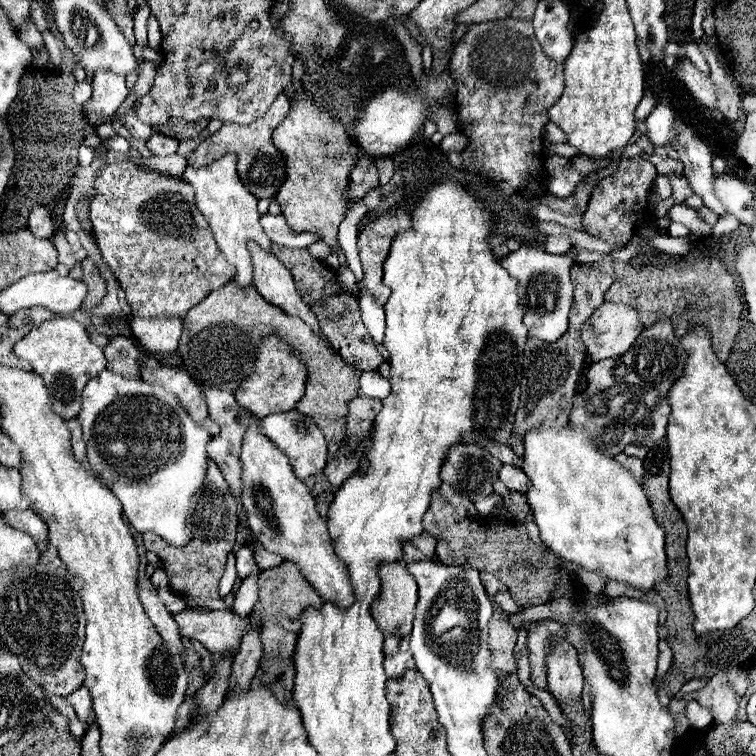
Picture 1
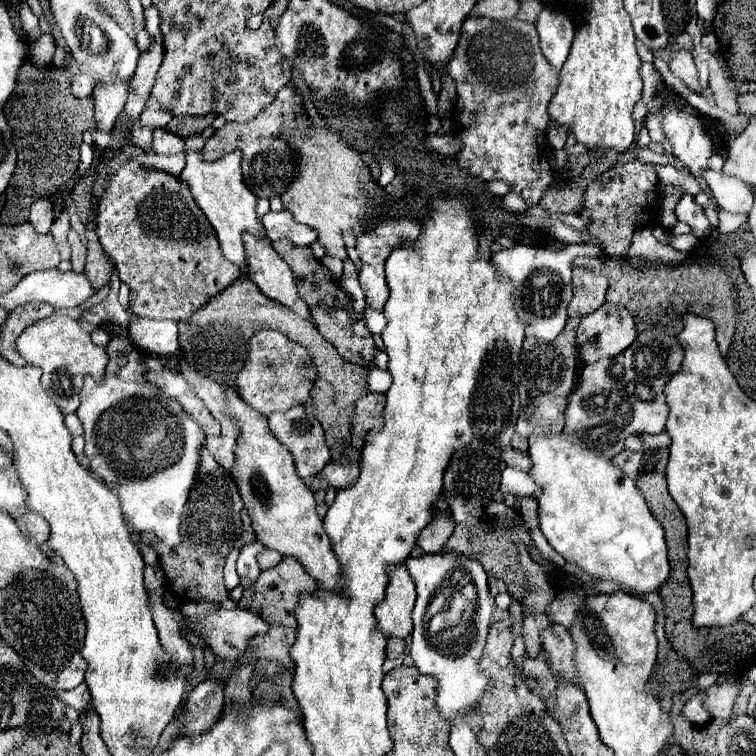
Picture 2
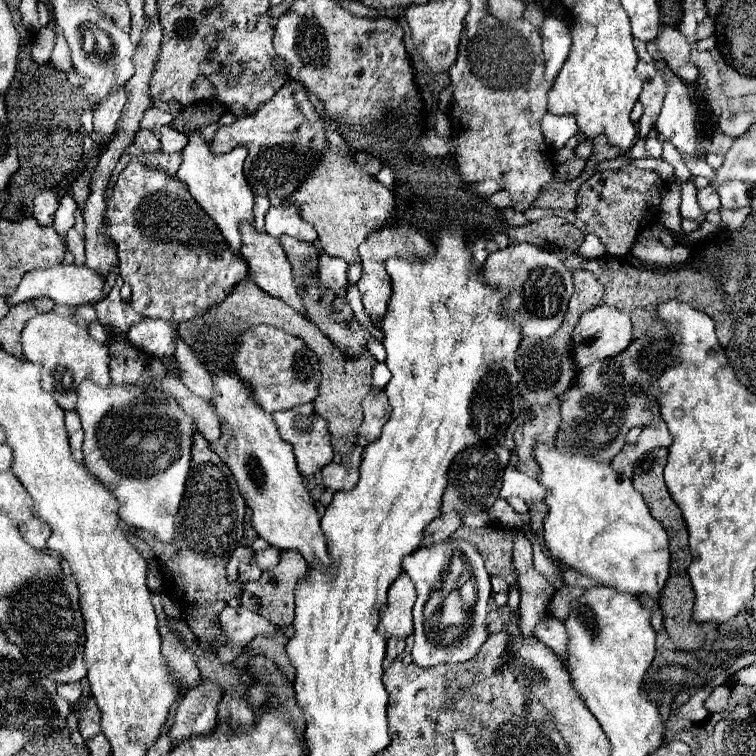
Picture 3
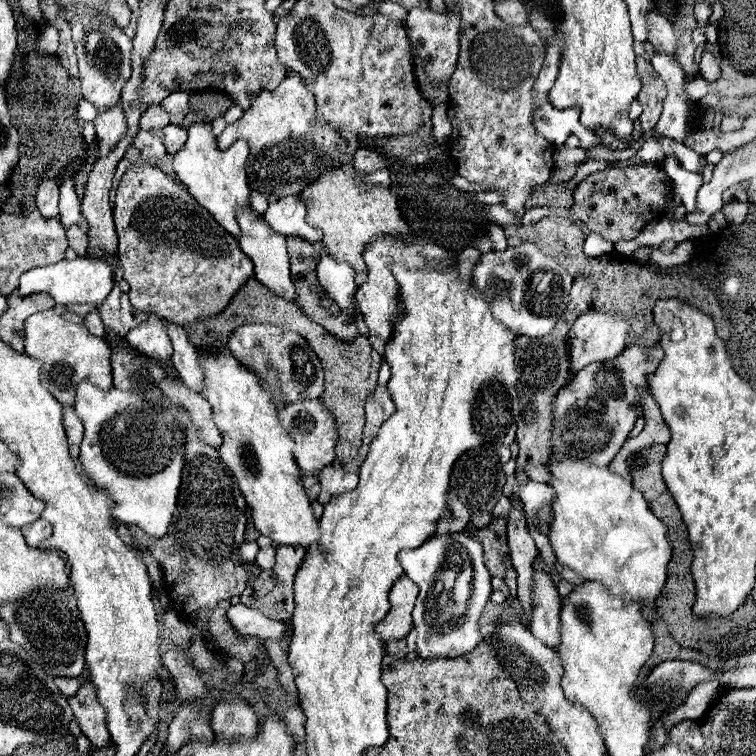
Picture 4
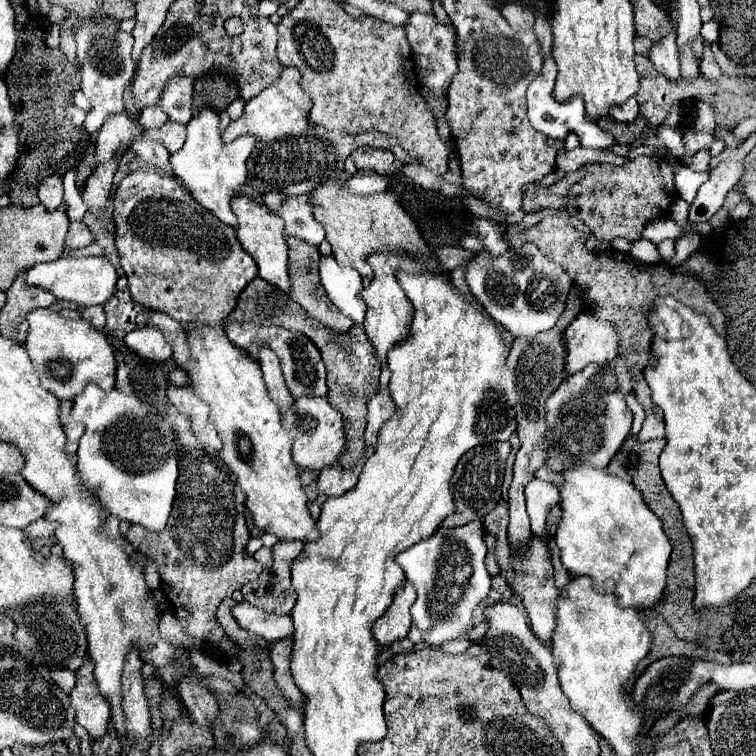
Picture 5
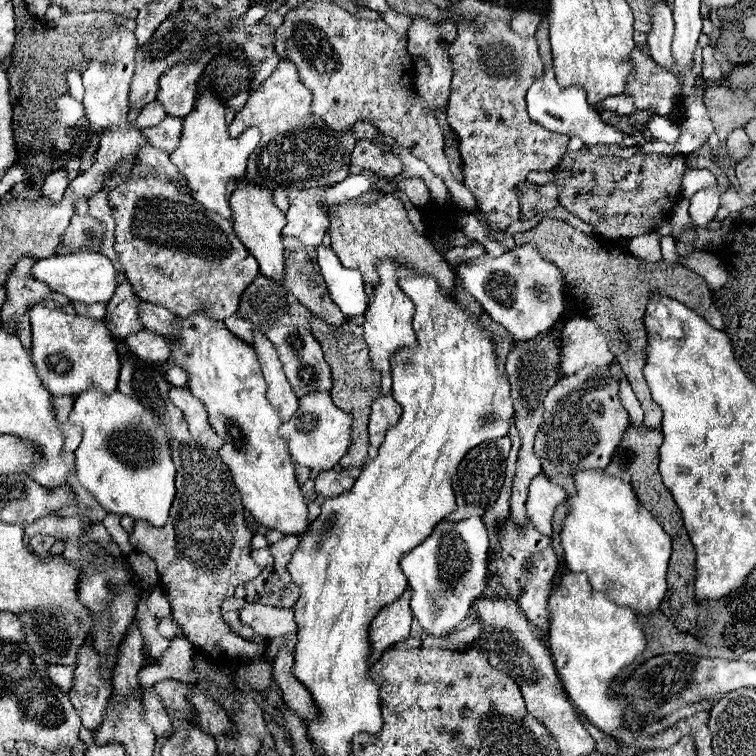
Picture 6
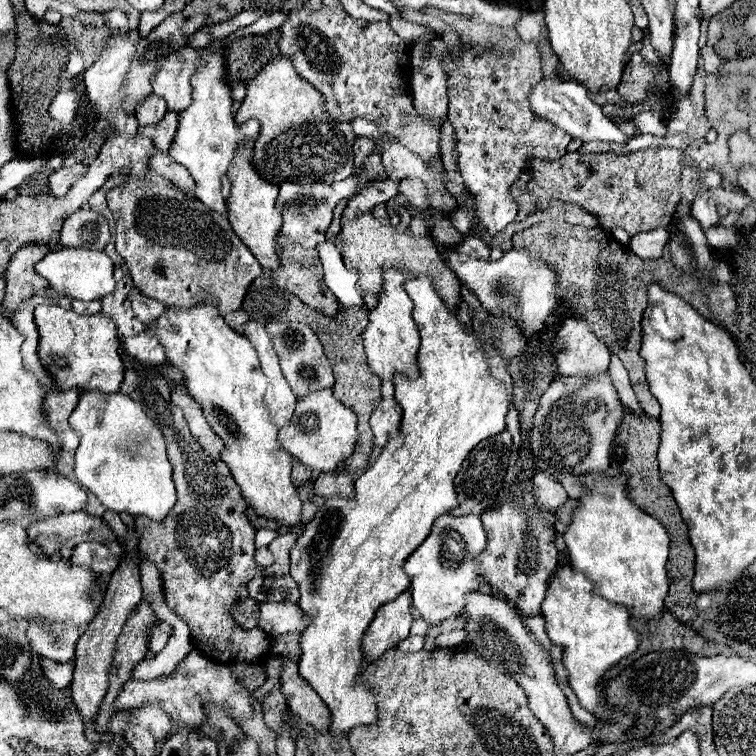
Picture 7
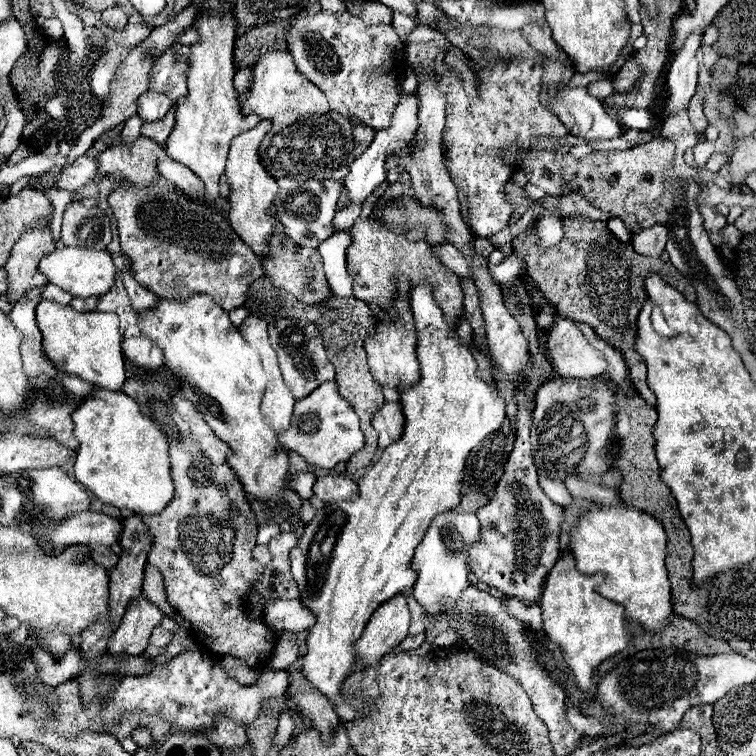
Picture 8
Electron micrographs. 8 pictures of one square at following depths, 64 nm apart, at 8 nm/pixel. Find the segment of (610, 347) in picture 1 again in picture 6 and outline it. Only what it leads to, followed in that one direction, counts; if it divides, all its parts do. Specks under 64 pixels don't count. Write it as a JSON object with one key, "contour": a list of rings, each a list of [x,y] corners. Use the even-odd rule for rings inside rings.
{"contour":[[[570,318],[560,334],[560,370],[576,374],[582,368],[606,368],[614,360],[606,336],[586,318]]]}

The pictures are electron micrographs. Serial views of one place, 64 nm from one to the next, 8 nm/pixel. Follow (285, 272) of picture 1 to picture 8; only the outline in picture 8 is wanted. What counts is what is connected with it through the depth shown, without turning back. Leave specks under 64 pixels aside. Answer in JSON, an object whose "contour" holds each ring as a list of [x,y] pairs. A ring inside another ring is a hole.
{"contour":[[[260,120],[258,126],[238,134],[232,144],[230,144],[230,156],[228,156],[228,162],[226,162],[226,178],[228,178],[228,186],[230,186],[230,212],[228,212],[228,218],[230,218],[230,226],[234,228],[234,232],[258,254],[262,256],[266,250],[268,250],[268,238],[272,236],[272,220],[270,220],[270,212],[268,212],[268,206],[272,204],[276,192],[278,192],[278,186],[274,182],[274,178],[268,174],[268,170],[262,166],[260,158],[258,158],[258,148],[260,148],[260,142],[262,138],[266,136],[266,132],[270,132],[272,128],[272,122],[270,120]]]}

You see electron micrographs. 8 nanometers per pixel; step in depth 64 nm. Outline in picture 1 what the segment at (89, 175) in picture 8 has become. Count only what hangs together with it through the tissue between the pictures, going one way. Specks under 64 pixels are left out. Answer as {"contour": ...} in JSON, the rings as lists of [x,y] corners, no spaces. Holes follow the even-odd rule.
{"contour":[[[36,206],[30,212],[30,220],[28,220],[28,228],[32,230],[34,236],[38,238],[50,238],[54,232],[52,220],[50,220],[50,212],[46,206]]]}

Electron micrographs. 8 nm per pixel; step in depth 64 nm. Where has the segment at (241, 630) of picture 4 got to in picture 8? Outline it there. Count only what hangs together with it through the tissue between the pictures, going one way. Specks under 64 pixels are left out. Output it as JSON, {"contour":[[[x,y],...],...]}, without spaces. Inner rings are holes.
{"contour":[[[276,600],[272,606],[264,606],[264,622],[274,632],[292,630],[302,632],[316,624],[316,614],[302,606],[302,600]]]}

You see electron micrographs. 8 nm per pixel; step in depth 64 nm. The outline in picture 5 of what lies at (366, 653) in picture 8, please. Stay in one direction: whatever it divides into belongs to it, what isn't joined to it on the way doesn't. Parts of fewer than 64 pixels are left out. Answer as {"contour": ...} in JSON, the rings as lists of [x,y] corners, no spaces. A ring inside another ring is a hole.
{"contour":[[[404,582],[402,590],[394,596],[392,606],[374,622],[372,634],[380,648],[390,646],[392,642],[398,642],[408,636],[408,630],[412,626],[410,618],[410,606],[416,600],[416,590],[410,582]]]}

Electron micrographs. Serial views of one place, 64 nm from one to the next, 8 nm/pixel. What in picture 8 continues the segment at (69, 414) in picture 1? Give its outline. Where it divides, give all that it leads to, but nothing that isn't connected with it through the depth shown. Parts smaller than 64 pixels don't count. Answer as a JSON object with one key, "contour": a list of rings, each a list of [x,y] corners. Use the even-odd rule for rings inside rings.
{"contour":[[[42,300],[36,306],[38,326],[42,330],[42,346],[46,356],[54,362],[54,366],[64,372],[82,376],[94,386],[120,390],[126,380],[126,368],[120,348],[120,332],[118,332],[118,314],[116,312],[76,312],[72,306],[62,306],[52,300]]]}

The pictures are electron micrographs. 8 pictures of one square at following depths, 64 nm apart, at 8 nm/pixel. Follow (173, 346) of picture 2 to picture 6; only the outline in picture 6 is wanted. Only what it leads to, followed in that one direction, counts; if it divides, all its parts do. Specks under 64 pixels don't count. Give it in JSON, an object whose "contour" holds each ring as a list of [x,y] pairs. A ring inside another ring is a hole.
{"contour":[[[150,330],[130,334],[126,338],[126,346],[136,358],[146,362],[166,362],[170,356],[170,348],[164,342],[164,338]]]}

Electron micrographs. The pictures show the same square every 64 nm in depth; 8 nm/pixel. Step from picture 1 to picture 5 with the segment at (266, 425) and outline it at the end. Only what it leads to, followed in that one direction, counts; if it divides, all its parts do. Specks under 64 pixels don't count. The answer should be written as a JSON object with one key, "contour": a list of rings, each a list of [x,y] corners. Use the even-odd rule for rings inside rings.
{"contour":[[[306,396],[296,400],[296,410],[282,416],[284,432],[292,438],[292,458],[300,468],[324,470],[330,468],[344,452],[346,436],[342,426],[342,414],[330,406],[326,396]]]}

